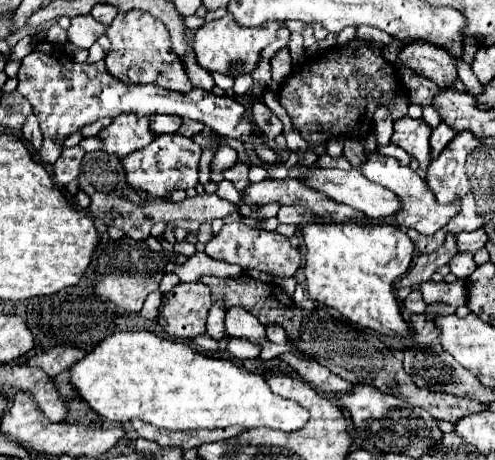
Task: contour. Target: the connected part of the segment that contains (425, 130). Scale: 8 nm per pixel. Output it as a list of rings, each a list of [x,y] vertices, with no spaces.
[[[409,116],[395,122],[395,132],[391,142],[401,146],[409,156],[413,156],[423,170],[431,164],[431,126],[423,120],[413,120]]]

